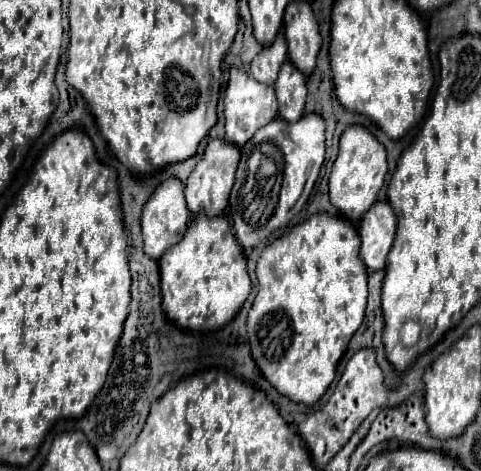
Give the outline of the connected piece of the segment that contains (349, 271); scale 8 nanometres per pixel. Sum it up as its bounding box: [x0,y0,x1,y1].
[247,212,367,406]

